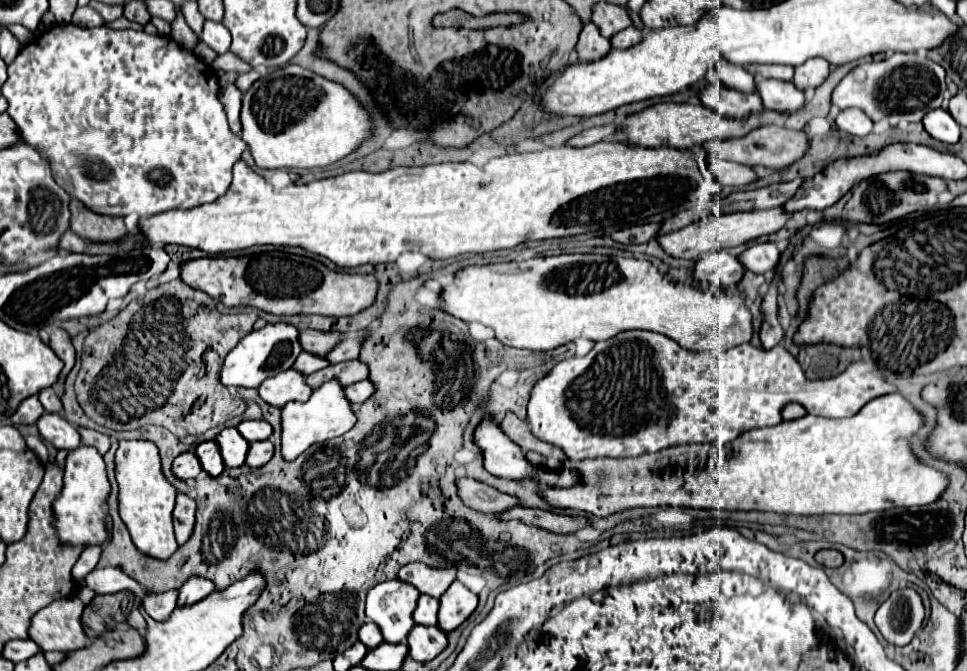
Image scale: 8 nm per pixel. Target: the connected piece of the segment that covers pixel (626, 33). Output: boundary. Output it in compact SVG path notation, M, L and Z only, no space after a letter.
M628 27L620 33L616 33L614 39L610 39L610 41L612 41L614 49L628 49L628 47L634 47L636 43L642 41L642 31L636 27Z

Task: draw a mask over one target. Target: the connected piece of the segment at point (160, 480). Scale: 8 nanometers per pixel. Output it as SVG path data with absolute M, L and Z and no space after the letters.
M120 441L116 451L116 481L120 487L120 515L140 553L154 559L168 559L178 549L172 529L176 491L160 469L158 447L150 441Z

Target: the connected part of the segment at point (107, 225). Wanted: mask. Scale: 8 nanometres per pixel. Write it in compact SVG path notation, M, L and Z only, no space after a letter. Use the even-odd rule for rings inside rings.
M78 199L70 201L70 231L74 231L80 237L86 237L96 243L112 243L124 237L126 225L122 217L108 217L98 215L86 209Z

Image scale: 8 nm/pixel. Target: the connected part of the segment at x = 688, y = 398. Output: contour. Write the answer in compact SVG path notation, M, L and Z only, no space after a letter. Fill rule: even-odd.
M624 331L608 341L598 341L584 357L570 357L556 363L538 379L528 399L528 425L538 439L560 447L568 459L638 457L672 445L708 443L718 439L722 443L734 441L750 429L782 423L780 411L788 403L800 403L810 415L818 417L852 417L874 397L894 391L896 387L876 373L874 363L858 361L836 377L810 381L782 345L766 351L746 343L728 351L694 353L660 333Z

